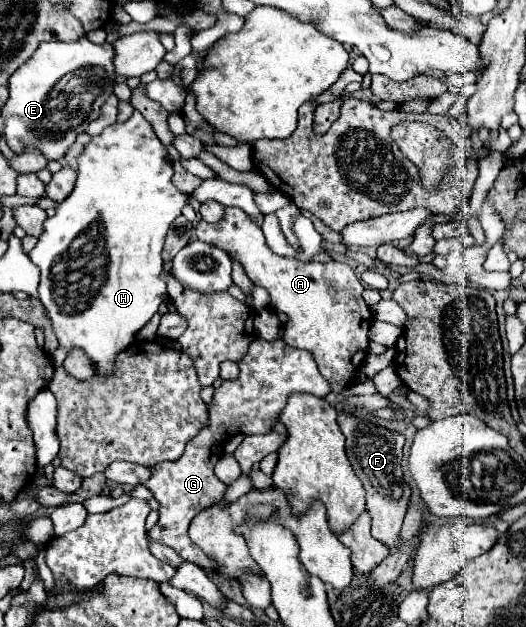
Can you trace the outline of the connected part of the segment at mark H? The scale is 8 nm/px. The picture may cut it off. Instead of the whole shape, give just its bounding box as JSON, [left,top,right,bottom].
[29,109,185,377]

